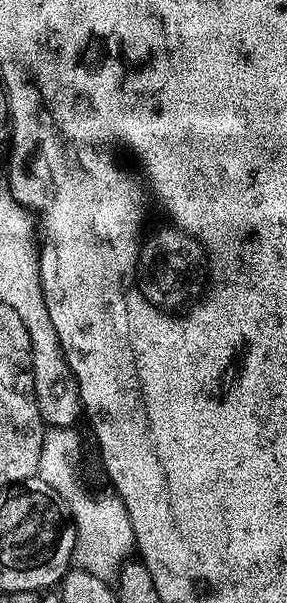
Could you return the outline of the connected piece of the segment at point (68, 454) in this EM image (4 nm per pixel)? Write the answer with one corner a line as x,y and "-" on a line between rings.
46,429
43,448
39,452
36,477
64,501
69,517
73,520
73,526
77,529
72,565
83,572
91,572
91,576
99,576
99,580
109,582
120,575
134,553
131,520
120,498
116,496
96,498
93,494
85,494
80,480
76,478
77,472
73,468
73,453
76,450
77,436
72,429

